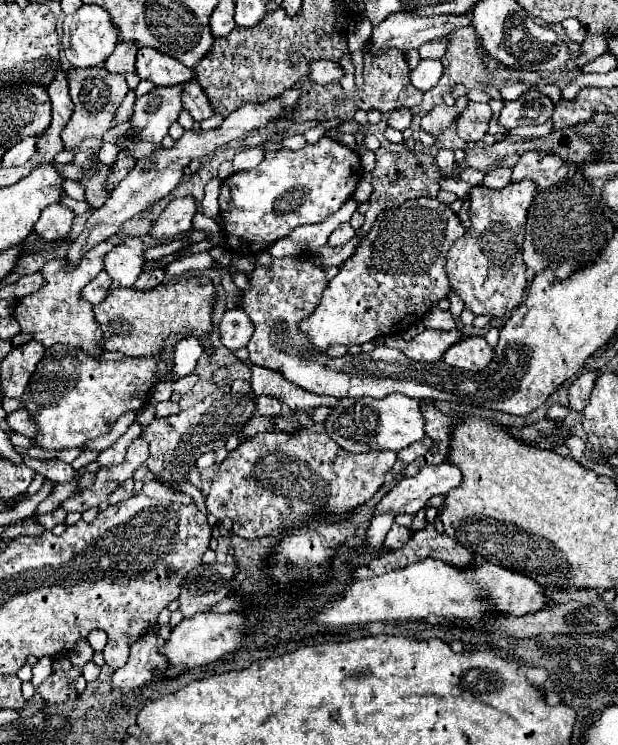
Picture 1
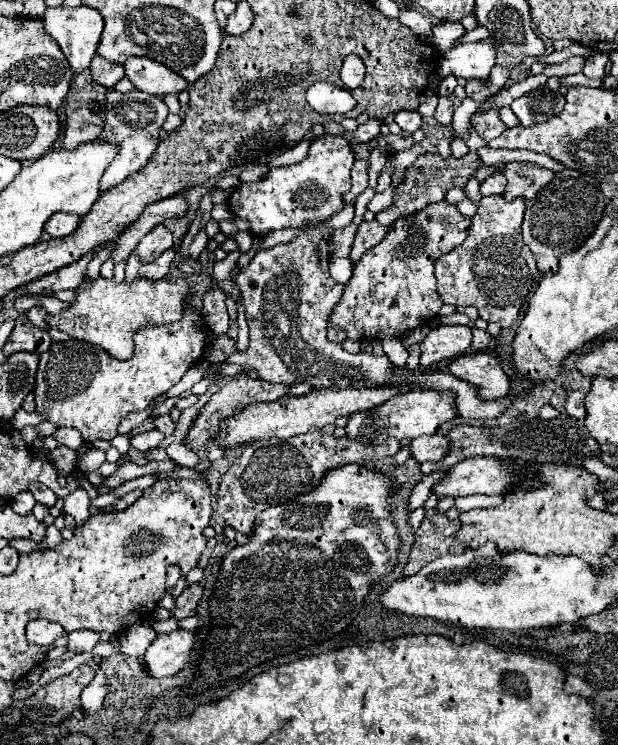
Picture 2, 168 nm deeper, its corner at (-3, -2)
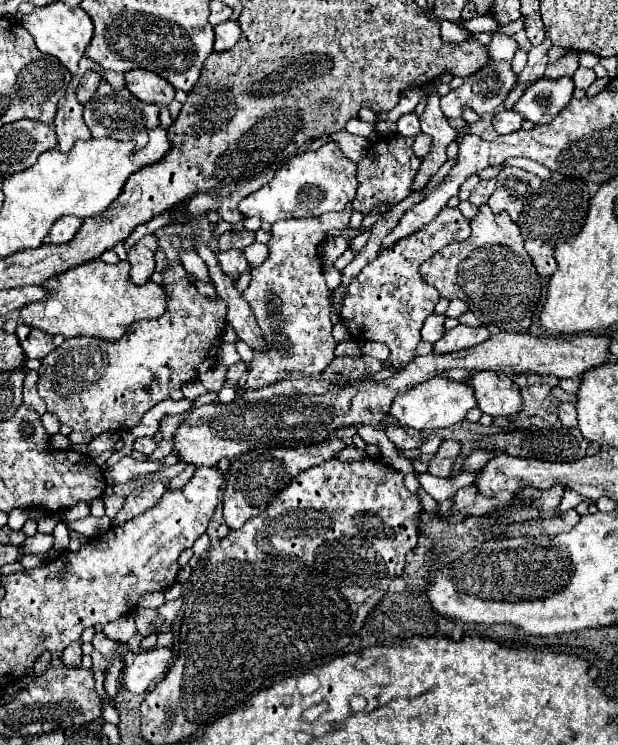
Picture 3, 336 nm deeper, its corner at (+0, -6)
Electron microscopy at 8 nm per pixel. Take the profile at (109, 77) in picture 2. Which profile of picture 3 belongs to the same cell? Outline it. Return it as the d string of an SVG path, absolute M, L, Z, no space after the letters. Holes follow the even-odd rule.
M89 70L83 74L81 82L79 82L79 88L77 88L77 98L79 102L87 102L99 88L99 84L103 82L103 74L101 72L95 72L95 70Z

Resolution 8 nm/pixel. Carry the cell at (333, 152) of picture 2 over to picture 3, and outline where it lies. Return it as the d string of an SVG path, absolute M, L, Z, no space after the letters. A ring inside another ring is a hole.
M327 142L315 152L303 152L285 162L269 184L241 200L239 210L243 216L259 216L269 224L287 218L309 218L333 210L343 210L345 204L351 202L355 196L355 174L357 166L337 148L337 144Z

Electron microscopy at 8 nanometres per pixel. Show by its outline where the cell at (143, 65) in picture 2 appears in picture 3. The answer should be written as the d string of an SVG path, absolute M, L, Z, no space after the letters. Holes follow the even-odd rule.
M147 70L125 72L125 82L127 82L127 90L143 102L167 106L175 98L175 88L161 76Z

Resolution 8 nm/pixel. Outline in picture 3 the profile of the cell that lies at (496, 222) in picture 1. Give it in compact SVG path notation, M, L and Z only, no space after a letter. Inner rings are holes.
M483 204L471 220L471 230L471 236L465 242L445 246L423 262L419 268L421 276L427 284L439 290L441 298L465 300L483 326L503 332L525 330L541 306L545 280L537 274L529 254L523 248L519 226L507 212L493 214L489 204Z

